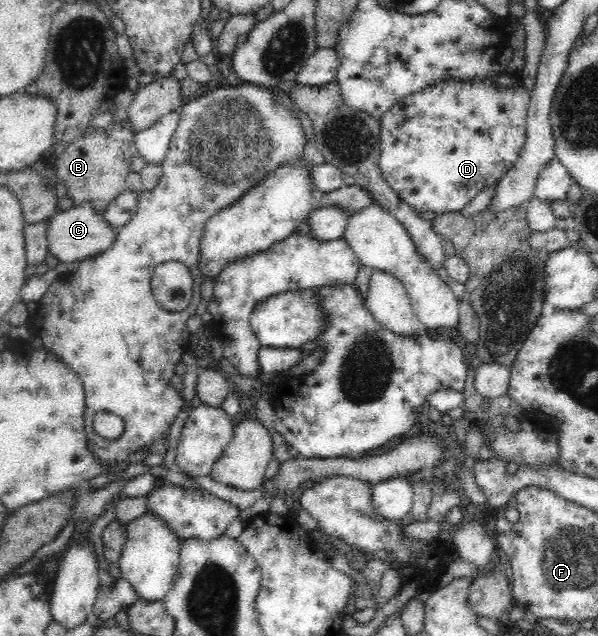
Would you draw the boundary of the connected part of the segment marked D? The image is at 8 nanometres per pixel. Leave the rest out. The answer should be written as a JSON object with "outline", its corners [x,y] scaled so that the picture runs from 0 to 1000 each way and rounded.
{"outline":[[[809,119],[801,126],[763,126],[754,121],[729,126],[701,145],[676,151],[634,187],[632,263],[639,280],[669,316],[692,332],[768,333],[799,303],[826,294],[870,247],[880,219],[886,145],[873,124],[843,121],[831,127]]]}

